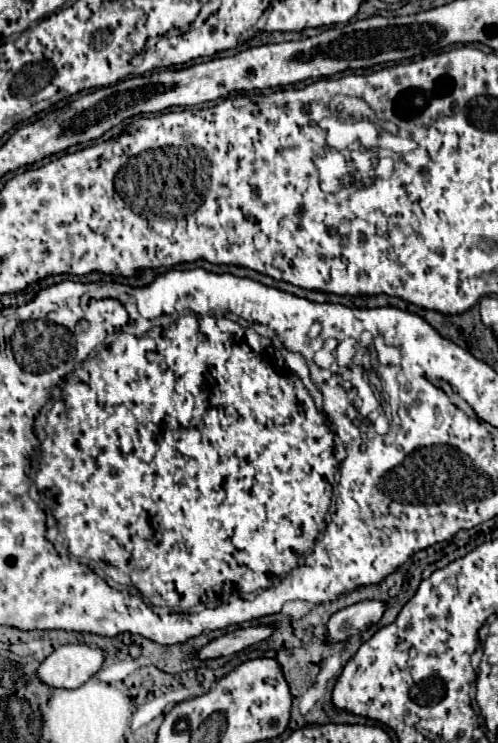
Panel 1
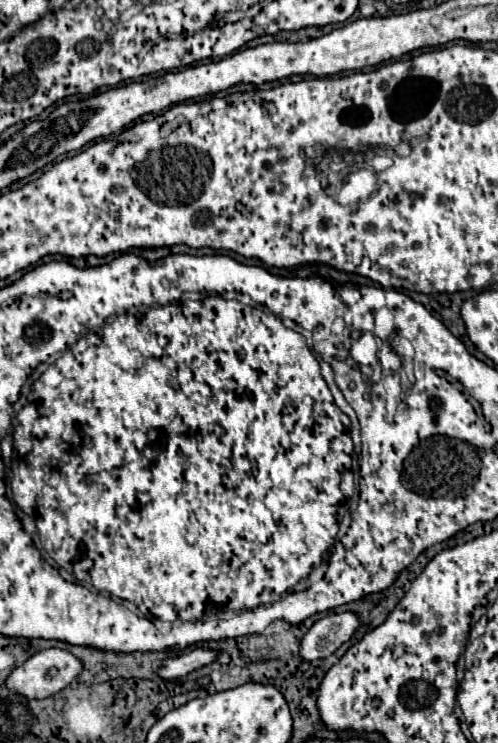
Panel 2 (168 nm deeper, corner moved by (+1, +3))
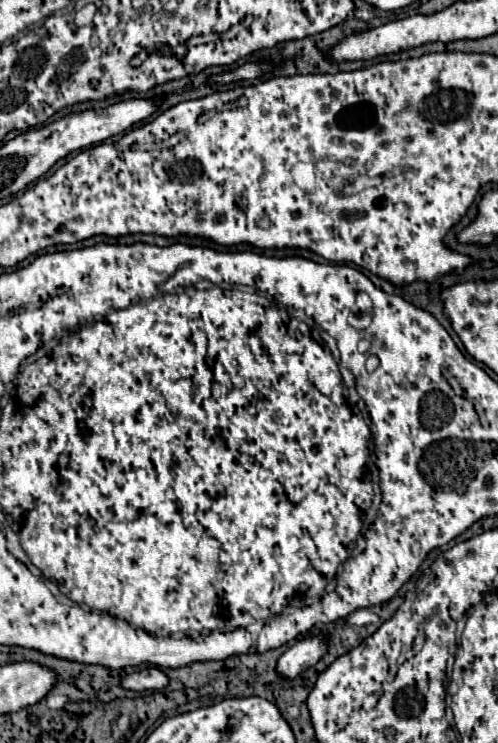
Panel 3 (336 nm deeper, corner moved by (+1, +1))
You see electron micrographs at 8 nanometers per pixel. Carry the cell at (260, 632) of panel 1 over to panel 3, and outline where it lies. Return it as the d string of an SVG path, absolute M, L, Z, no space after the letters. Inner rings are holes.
M147 666L147 668L141 668L133 674L129 674L125 678L125 682L121 682L125 688L129 690L161 690L169 684L169 678L167 674L157 668L157 666Z

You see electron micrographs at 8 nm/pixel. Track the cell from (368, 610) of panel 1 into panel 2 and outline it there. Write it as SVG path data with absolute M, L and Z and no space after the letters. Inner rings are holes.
M353 612L327 614L317 620L309 632L301 638L299 656L305 662L331 656L343 642L347 642L359 626L359 618Z

